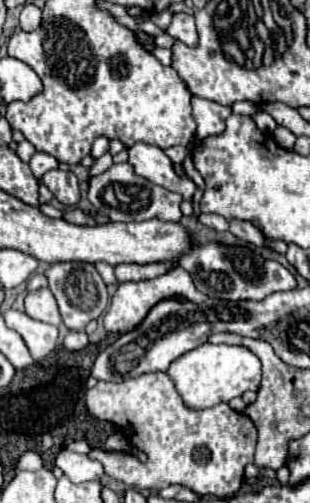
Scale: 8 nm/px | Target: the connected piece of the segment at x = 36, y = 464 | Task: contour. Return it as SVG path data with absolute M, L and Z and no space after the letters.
M26 451L20 459L18 459L18 469L30 469L30 471L38 471L42 469L44 463L42 463L42 457L34 451Z

